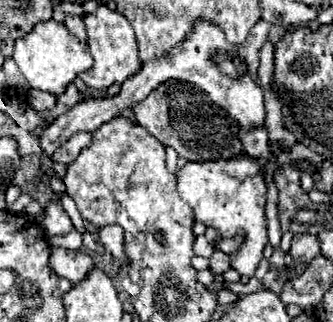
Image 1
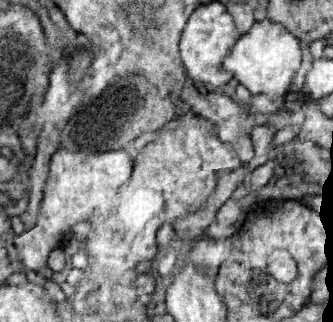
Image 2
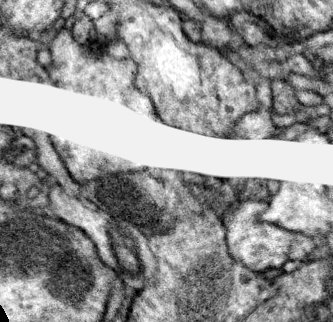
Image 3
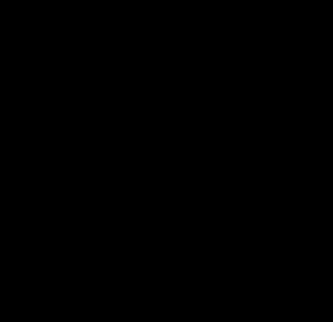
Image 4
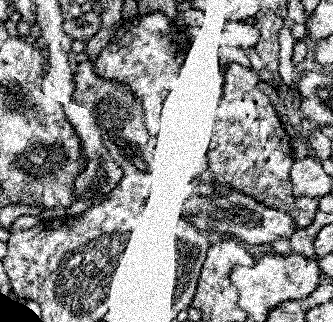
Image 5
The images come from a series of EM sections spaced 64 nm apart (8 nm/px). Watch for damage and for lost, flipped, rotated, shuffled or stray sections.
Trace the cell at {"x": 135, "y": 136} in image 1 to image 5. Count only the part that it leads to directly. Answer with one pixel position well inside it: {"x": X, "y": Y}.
{"x": 248, "y": 146}

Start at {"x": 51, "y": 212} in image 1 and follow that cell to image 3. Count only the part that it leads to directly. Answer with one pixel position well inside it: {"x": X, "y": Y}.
{"x": 250, "y": 33}

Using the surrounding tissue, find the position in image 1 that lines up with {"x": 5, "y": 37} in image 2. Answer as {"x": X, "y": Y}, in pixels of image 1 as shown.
{"x": 310, "y": 54}

